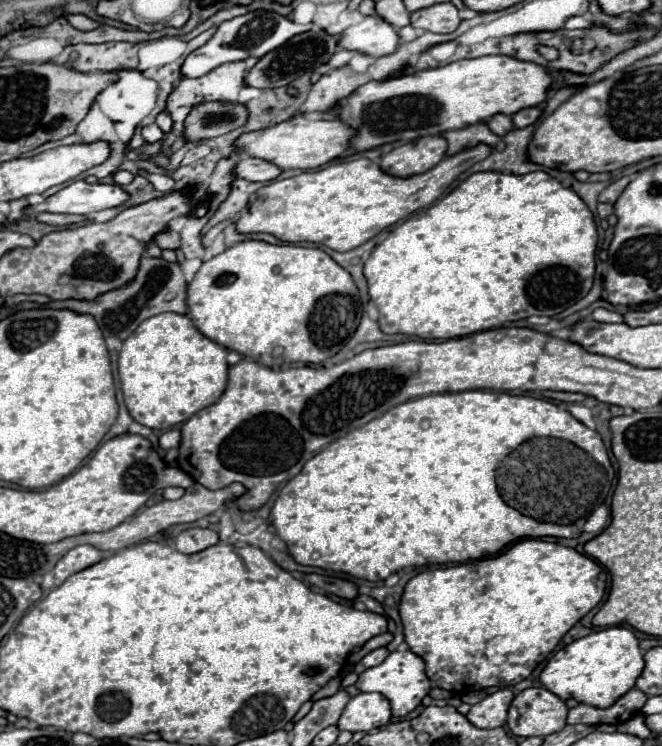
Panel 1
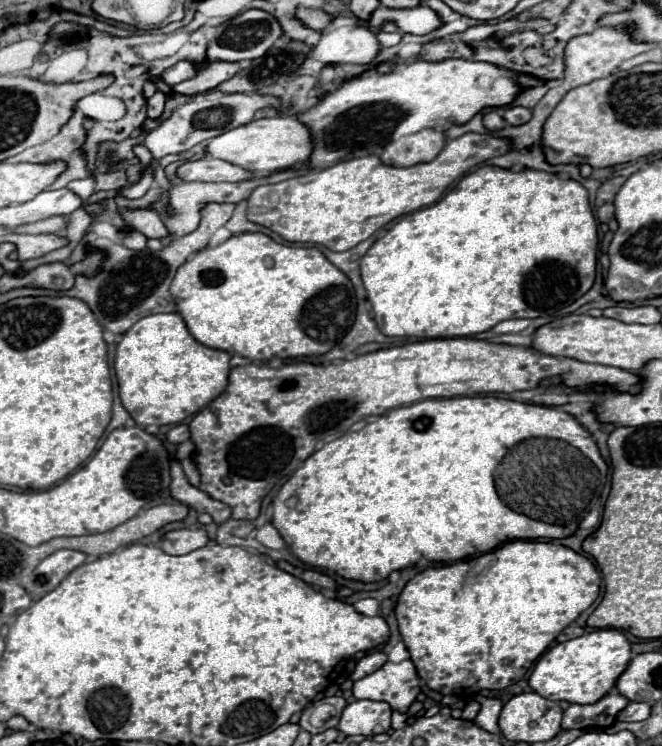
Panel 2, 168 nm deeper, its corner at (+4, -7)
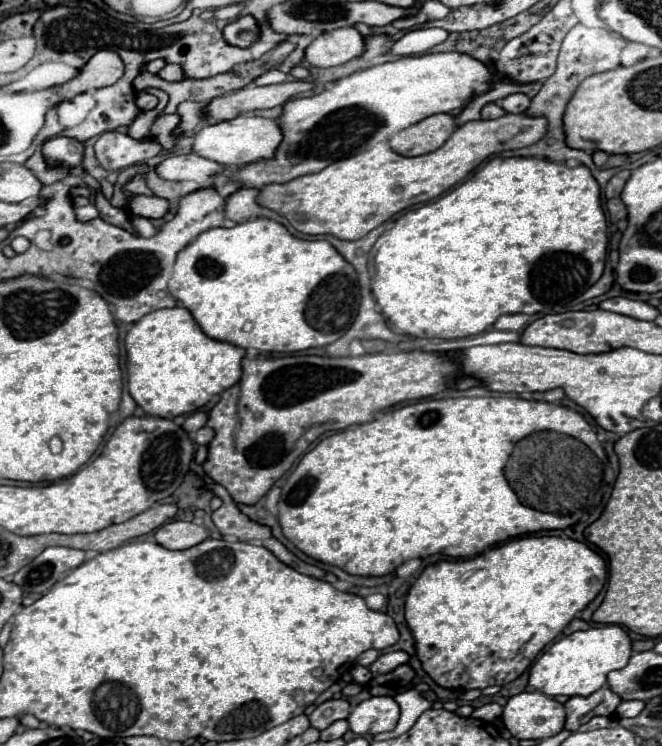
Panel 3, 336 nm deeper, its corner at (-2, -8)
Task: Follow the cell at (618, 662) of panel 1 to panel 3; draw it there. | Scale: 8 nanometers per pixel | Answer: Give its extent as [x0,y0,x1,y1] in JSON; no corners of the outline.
[530,626,632,696]

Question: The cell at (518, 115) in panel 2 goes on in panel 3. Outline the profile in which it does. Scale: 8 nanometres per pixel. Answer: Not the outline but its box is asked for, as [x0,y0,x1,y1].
[500,94,530,114]

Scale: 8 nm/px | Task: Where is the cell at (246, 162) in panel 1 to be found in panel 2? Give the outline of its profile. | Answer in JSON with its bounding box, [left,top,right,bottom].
[176,157,254,183]

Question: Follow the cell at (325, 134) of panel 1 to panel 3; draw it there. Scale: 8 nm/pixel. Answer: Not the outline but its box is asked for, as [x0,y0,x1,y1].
[194,112,282,168]

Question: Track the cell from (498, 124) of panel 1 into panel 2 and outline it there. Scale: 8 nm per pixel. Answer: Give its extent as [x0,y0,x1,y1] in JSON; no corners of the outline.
[484,111,506,131]

